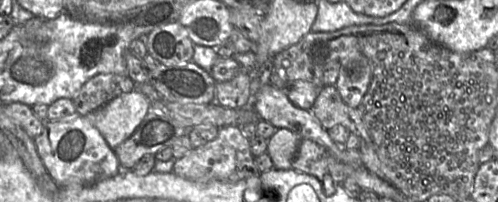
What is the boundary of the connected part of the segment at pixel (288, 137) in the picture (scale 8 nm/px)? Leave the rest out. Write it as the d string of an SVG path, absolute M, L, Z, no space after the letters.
M278 128L267 140L266 153L269 154L274 168L286 170L292 168L301 138L286 128Z

